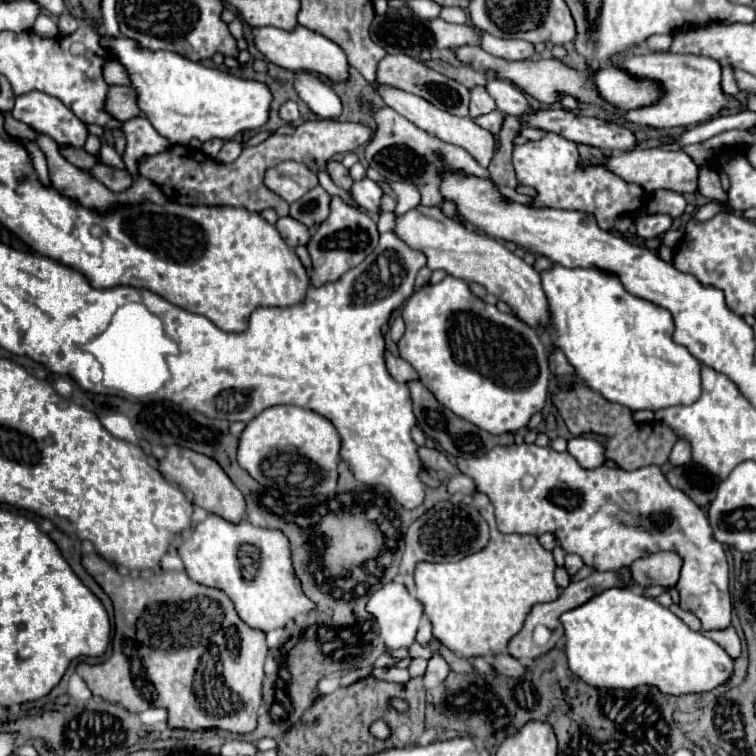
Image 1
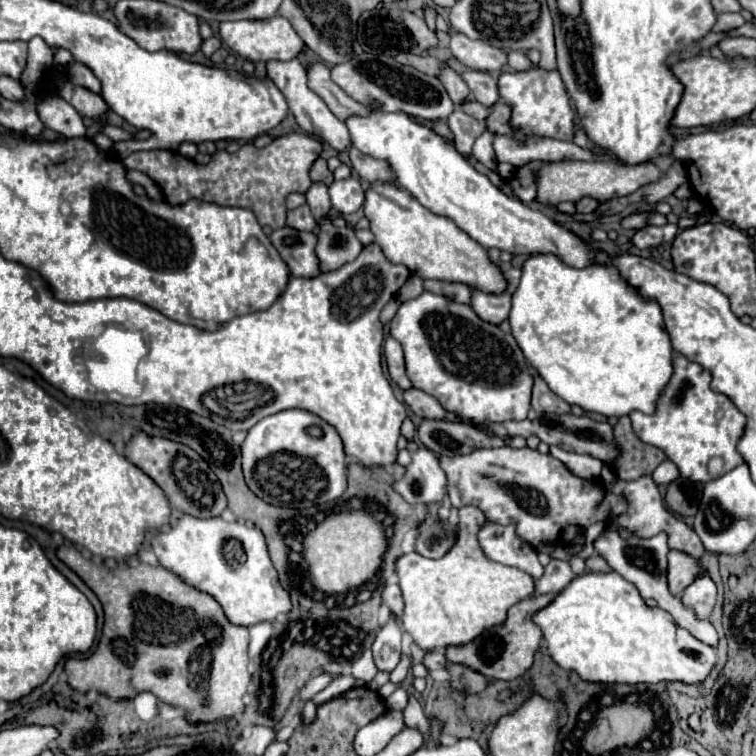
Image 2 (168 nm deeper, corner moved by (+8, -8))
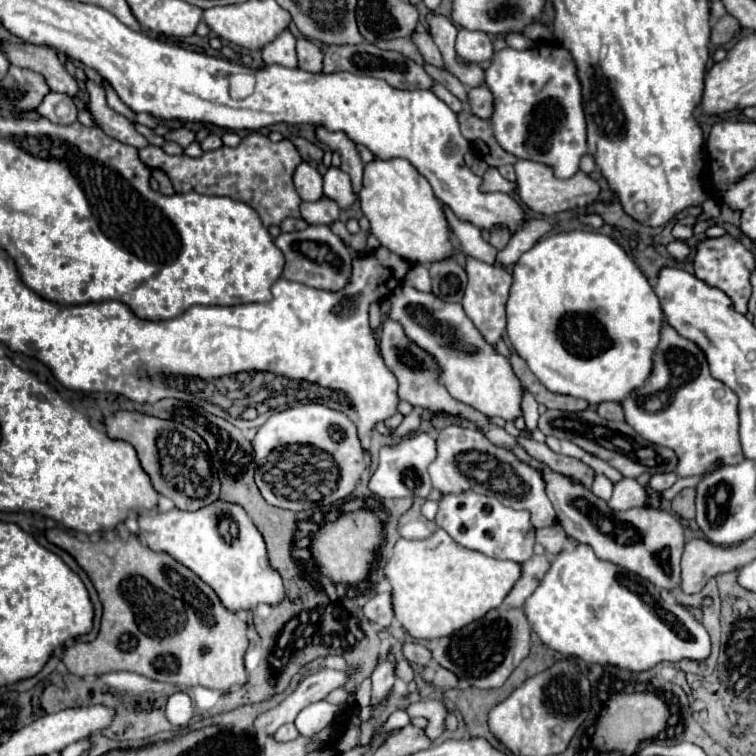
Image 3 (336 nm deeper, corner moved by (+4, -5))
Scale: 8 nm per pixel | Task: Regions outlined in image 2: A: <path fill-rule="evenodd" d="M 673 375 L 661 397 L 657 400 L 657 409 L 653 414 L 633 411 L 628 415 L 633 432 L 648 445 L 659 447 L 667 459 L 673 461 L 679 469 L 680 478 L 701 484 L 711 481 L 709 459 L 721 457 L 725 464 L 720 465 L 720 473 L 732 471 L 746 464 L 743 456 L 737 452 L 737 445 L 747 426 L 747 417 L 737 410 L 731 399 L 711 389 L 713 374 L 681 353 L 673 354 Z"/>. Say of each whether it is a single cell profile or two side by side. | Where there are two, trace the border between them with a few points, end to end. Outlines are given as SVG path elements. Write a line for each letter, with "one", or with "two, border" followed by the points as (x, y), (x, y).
A: one

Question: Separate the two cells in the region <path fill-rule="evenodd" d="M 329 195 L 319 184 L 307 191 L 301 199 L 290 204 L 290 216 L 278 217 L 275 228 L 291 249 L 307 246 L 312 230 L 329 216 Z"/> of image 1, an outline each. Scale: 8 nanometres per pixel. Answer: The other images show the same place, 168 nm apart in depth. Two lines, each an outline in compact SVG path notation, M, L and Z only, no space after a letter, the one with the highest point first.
M318 184L301 199L290 204L290 217L313 230L327 220L331 197L332 195Z
M290 216L278 217L275 228L277 228L285 243L294 250L300 246L307 246L312 237L312 229Z

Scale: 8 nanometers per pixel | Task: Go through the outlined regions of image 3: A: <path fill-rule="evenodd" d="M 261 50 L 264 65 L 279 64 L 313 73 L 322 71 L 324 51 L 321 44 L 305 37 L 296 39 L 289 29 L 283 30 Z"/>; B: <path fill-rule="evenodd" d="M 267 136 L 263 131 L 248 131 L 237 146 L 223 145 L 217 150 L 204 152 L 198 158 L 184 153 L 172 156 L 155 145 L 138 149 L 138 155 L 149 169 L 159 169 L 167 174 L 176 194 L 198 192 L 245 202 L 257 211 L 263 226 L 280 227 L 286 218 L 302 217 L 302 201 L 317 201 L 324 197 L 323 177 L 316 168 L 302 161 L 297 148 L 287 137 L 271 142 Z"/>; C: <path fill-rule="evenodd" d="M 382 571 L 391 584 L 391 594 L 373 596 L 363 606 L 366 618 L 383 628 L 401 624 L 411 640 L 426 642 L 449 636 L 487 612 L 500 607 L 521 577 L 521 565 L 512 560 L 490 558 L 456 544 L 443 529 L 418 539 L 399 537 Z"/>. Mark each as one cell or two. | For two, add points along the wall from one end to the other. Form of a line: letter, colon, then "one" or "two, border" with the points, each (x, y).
A: two, border (296, 39), (295, 53), (298, 67)
B: two, border (301, 160), (294, 168), (292, 182), (296, 193), (302, 200)
C: two, border (391, 594), (390, 602), (395, 623)

